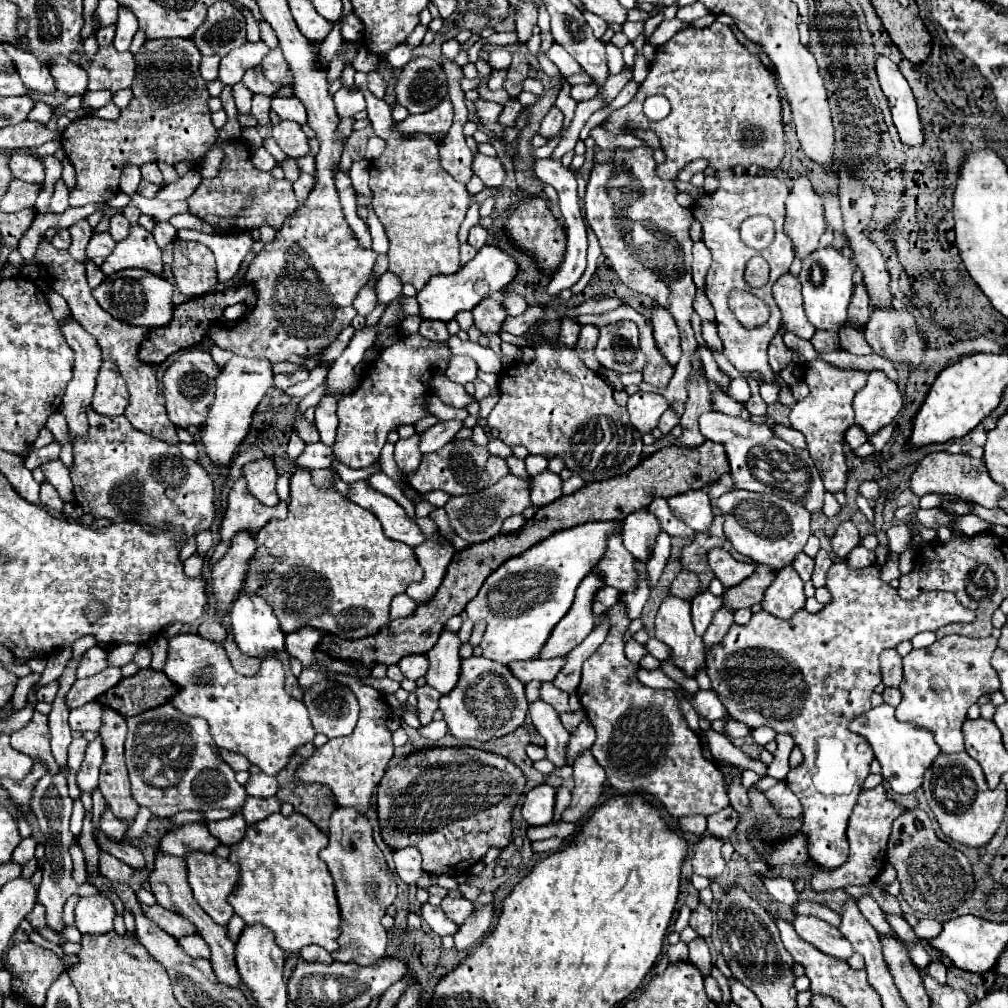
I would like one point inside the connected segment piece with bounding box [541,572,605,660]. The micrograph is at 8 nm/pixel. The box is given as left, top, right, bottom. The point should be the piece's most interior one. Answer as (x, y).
(572, 630)

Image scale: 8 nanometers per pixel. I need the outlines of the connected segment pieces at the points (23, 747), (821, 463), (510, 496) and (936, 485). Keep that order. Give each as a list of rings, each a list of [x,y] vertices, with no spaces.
[[[35,712],[35,716],[19,732],[11,734],[11,746],[17,752],[43,764],[49,774],[59,774],[59,764],[51,754],[49,742],[51,742],[51,734],[47,726],[47,716],[41,712]]]
[[[809,360],[801,364],[801,368],[803,368],[803,380],[809,386],[809,396],[799,400],[799,404],[791,408],[789,420],[791,420],[791,426],[805,436],[809,446],[807,450],[821,472],[825,488],[835,494],[839,490],[845,490],[845,484],[847,484],[843,436],[847,428],[853,424],[851,400],[855,392],[859,392],[859,388],[863,388],[863,384],[867,382],[867,372],[855,370],[855,368],[853,370],[837,368],[825,360]]]
[[[507,474],[499,480],[499,484],[493,484],[485,490],[479,490],[479,494],[475,492],[473,496],[453,496],[447,504],[445,510],[449,514],[449,522],[455,528],[455,532],[465,538],[471,544],[479,544],[485,540],[491,540],[493,536],[497,536],[501,532],[501,524],[505,518],[513,516],[513,514],[521,514],[525,508],[533,506],[531,498],[529,498],[529,482],[525,478]]]
[[[933,452],[925,456],[917,464],[917,470],[913,472],[909,486],[917,496],[951,494],[957,496],[959,500],[973,502],[983,508],[997,508],[1001,496],[1007,492],[1005,488],[1001,488],[997,482],[991,480],[985,462],[981,458],[971,458],[967,454],[951,454],[951,452]]]

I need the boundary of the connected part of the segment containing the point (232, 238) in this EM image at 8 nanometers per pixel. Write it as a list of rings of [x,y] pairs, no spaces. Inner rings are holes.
[[[179,230],[177,238],[183,240],[197,240],[203,242],[217,260],[217,274],[219,282],[231,282],[235,274],[241,268],[243,258],[249,254],[253,240],[249,232],[239,232],[237,234],[223,234],[223,236],[209,236],[205,232],[195,232],[195,230]]]

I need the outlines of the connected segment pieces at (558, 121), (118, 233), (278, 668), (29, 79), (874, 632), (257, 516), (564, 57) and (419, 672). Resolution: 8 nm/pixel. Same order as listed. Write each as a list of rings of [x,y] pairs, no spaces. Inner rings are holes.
[[[553,106],[553,108],[547,112],[547,116],[543,118],[543,124],[541,124],[539,134],[545,136],[545,138],[551,138],[551,136],[559,134],[561,126],[563,126],[563,112],[561,112],[557,106]]]
[[[115,214],[115,216],[109,218],[109,222],[111,222],[109,234],[115,238],[115,242],[123,240],[123,238],[127,236],[127,232],[129,232],[129,222],[127,222],[127,218],[125,218],[123,214]]]
[[[177,634],[169,638],[169,656],[163,672],[183,694],[183,700],[169,700],[169,704],[187,716],[205,718],[219,748],[247,756],[251,764],[267,774],[275,776],[303,744],[315,738],[305,704],[285,692],[285,670],[273,654],[263,658],[255,676],[241,676],[233,670],[219,642],[205,640],[199,634]]]
[[[1,44],[1,46],[5,48],[7,54],[13,56],[15,66],[17,66],[17,70],[21,74],[21,80],[27,82],[27,86],[31,90],[37,90],[37,92],[53,92],[55,90],[53,78],[49,76],[49,68],[41,66],[39,60],[33,54],[21,52],[13,44]]]
[[[839,560],[829,568],[827,588],[833,594],[833,602],[817,614],[799,610],[791,622],[787,622],[775,620],[775,616],[767,616],[767,612],[761,610],[753,614],[749,624],[733,624],[721,644],[707,650],[707,674],[713,690],[719,694],[723,706],[735,720],[747,724],[751,730],[769,726],[775,732],[787,732],[795,738],[805,760],[799,768],[791,768],[785,782],[803,804],[801,834],[807,838],[811,860],[825,870],[833,870],[845,864],[849,856],[845,836],[847,822],[873,762],[871,746],[863,740],[863,736],[849,730],[849,722],[871,710],[869,698],[873,688],[881,682],[879,654],[885,648],[895,648],[903,640],[911,640],[919,632],[935,632],[951,622],[973,622],[977,616],[965,608],[953,592],[923,592],[913,600],[903,600],[895,588],[881,582],[877,566],[855,570],[849,568],[845,560]]]
[[[241,476],[229,490],[229,506],[219,534],[223,540],[233,540],[235,532],[241,532],[243,528],[257,534],[271,518],[279,516],[287,516],[287,504],[281,502],[281,514],[277,514],[277,508],[265,506],[253,494],[249,494],[245,476]]]
[[[557,42],[551,46],[551,50],[547,52],[547,56],[557,64],[557,68],[561,70],[563,76],[571,76],[571,74],[581,74],[583,72],[579,68],[579,64],[575,64],[575,60],[571,60],[569,52],[565,52],[565,48],[561,48]]]
[[[419,654],[419,656],[405,656],[399,662],[399,668],[401,668],[401,672],[403,672],[403,676],[407,680],[417,680],[417,678],[425,676],[425,672],[427,672],[427,658],[423,654]]]

